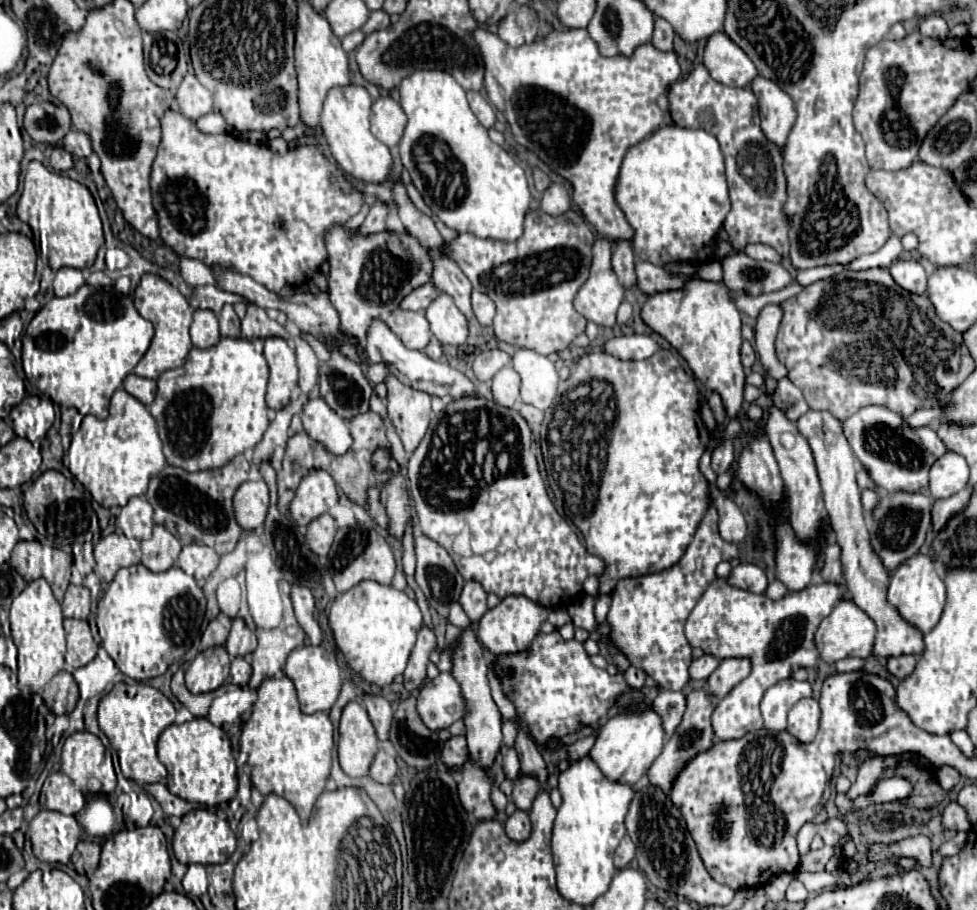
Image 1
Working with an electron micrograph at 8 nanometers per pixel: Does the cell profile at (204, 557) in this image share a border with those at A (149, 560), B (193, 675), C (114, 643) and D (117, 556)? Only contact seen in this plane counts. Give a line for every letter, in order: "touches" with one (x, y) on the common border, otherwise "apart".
A: touches (177, 556)
B: apart
C: touches (186, 573)
D: apart

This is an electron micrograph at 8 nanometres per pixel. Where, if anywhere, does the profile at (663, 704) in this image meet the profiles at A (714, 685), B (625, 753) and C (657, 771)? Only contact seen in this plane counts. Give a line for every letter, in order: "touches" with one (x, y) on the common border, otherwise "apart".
A: apart
B: touches (661, 720)
C: touches (681, 718)

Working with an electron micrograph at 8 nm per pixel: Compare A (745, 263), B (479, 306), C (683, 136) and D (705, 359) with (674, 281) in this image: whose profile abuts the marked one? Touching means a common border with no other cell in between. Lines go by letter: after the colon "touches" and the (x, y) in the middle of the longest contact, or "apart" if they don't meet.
A: apart
B: apart
C: touches (649, 262)
D: touches (670, 289)

